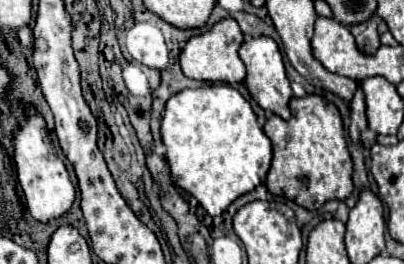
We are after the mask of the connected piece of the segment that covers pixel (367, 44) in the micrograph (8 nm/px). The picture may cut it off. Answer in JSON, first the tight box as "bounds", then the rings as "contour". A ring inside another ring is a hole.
{"bounds":[350,16,380,54],"contour":[[[376,16],[368,18],[366,22],[360,22],[358,26],[352,26],[350,30],[356,36],[356,44],[360,46],[360,50],[364,50],[368,54],[376,52],[376,48],[380,46],[380,38],[378,38],[378,30],[376,30]]]}

